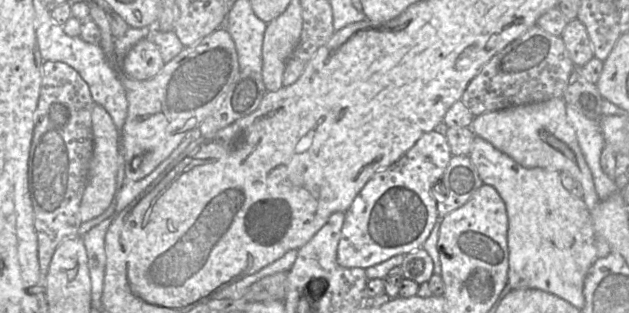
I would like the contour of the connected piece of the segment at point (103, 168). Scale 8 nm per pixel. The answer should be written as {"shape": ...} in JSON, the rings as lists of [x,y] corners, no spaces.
{"shape":[[[99,105],[93,107],[91,118],[93,155],[89,167],[88,182],[79,209],[79,218],[82,223],[101,215],[112,203],[115,204],[118,192],[125,183],[125,160],[124,155],[122,155],[120,132],[111,116]]]}

